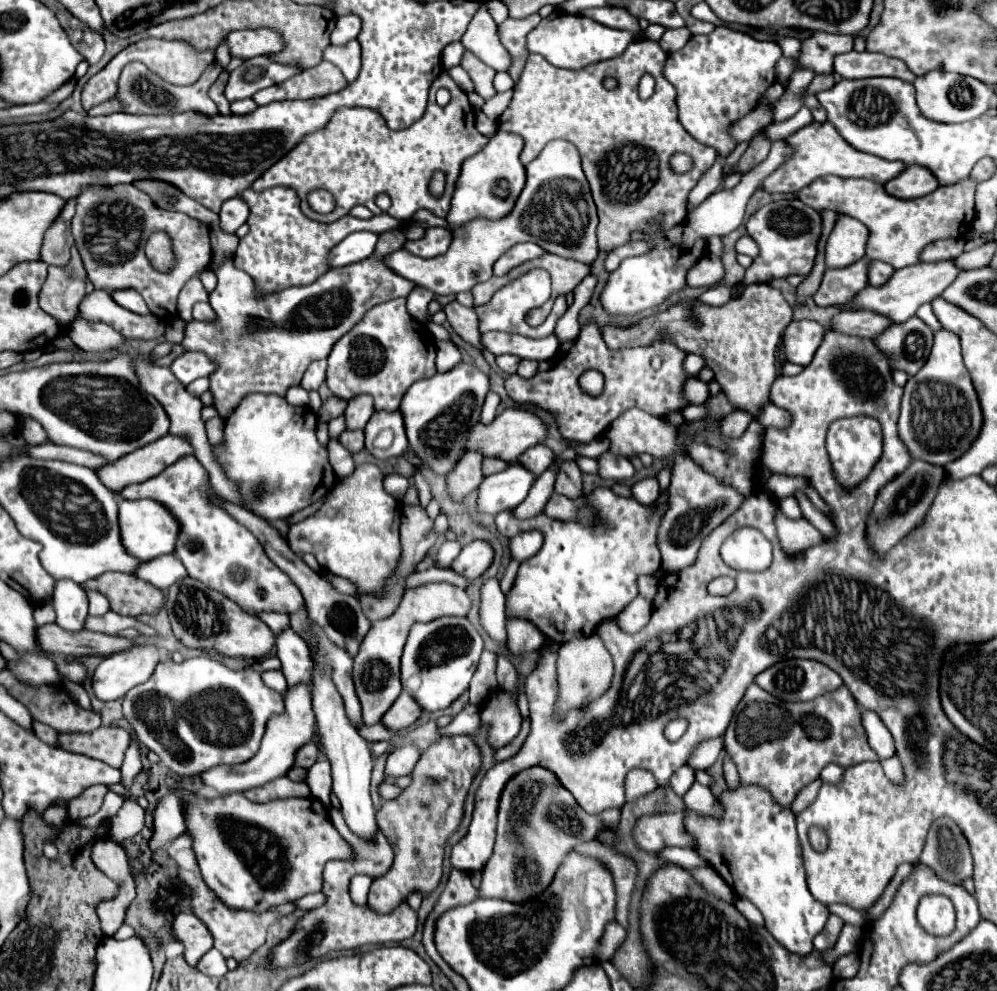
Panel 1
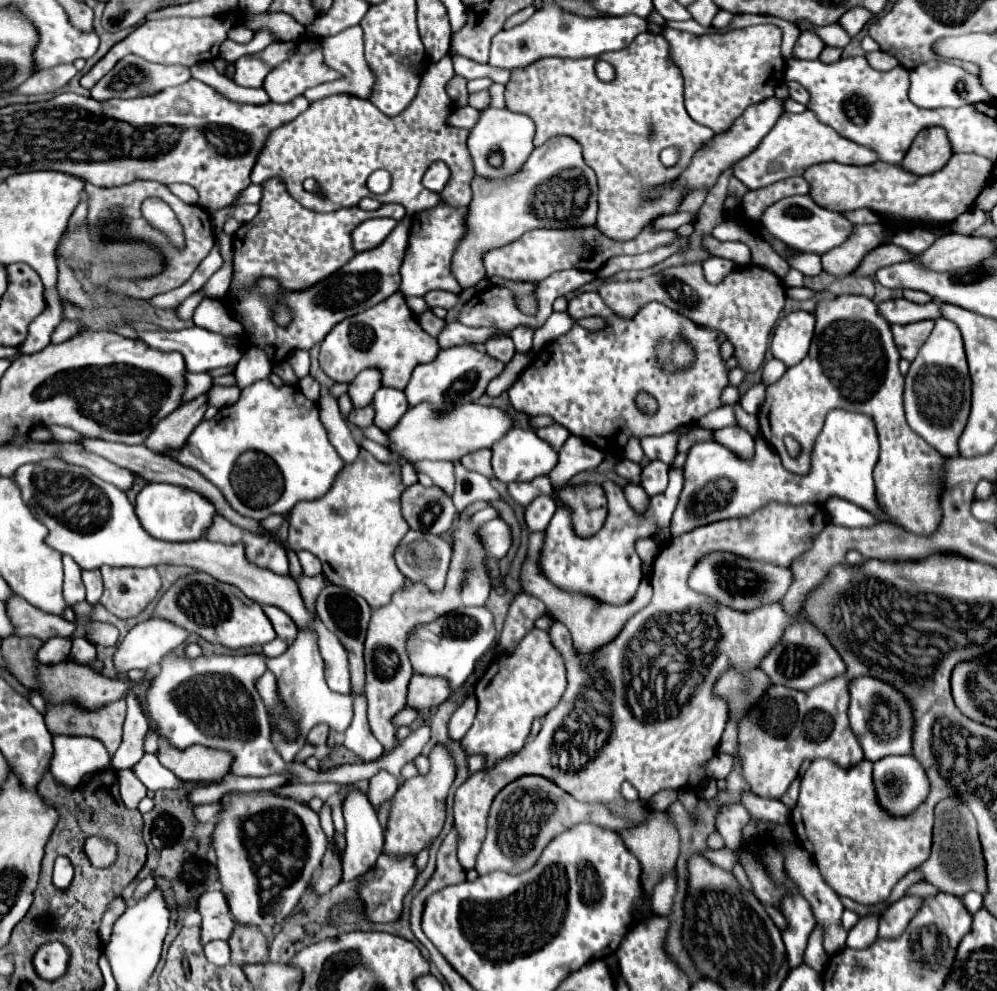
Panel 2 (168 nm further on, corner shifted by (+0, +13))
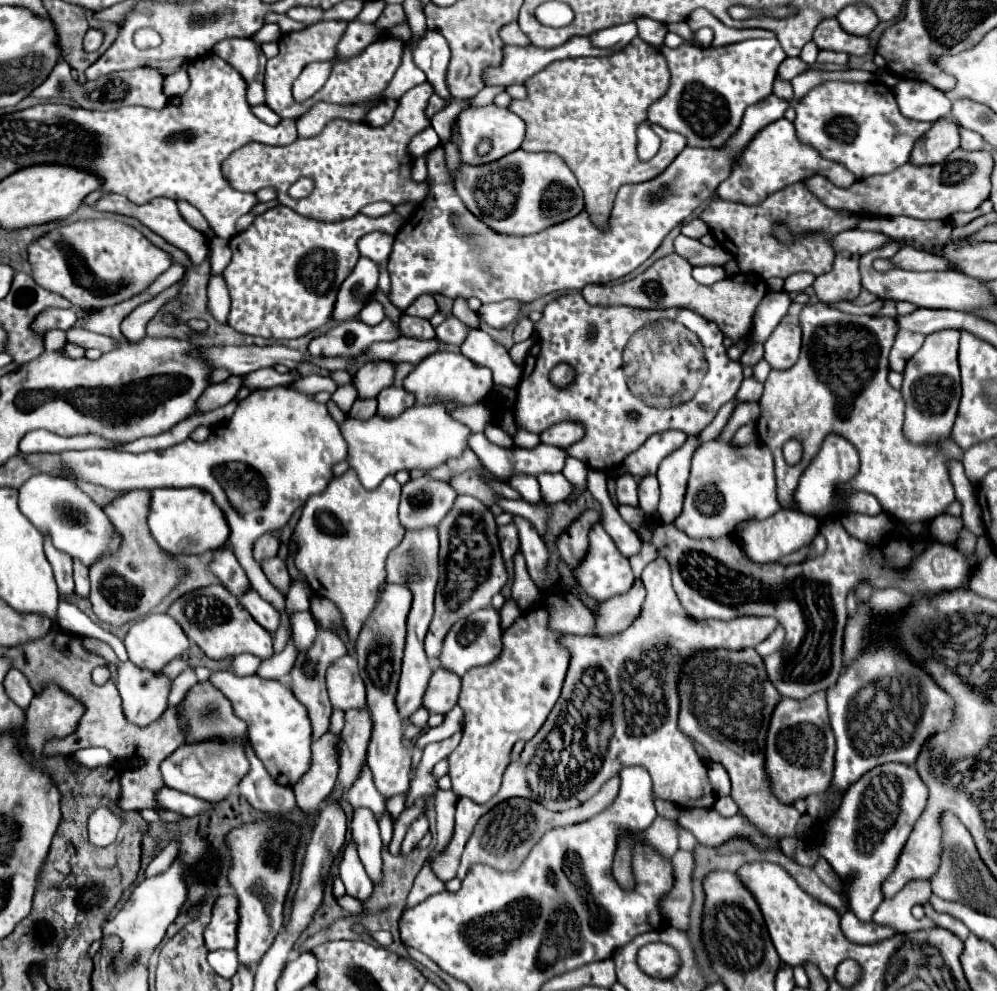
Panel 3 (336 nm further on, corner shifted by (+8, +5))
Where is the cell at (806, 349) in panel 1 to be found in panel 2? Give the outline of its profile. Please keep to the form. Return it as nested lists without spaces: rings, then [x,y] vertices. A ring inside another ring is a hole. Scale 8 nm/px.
[[[792,312],[786,314],[772,336],[772,354],[782,360],[788,368],[798,364],[806,354],[814,334],[814,314],[810,312]]]

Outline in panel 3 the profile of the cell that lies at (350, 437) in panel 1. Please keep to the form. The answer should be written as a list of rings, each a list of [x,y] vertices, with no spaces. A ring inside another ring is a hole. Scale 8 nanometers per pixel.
[[[356,400],[348,414],[350,414],[350,418],[368,420],[376,414],[376,400]]]

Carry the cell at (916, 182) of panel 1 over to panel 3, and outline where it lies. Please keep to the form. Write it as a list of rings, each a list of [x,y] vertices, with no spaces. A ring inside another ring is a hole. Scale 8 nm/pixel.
[[[942,118],[914,144],[910,164],[938,164],[958,148],[958,140],[956,124]]]

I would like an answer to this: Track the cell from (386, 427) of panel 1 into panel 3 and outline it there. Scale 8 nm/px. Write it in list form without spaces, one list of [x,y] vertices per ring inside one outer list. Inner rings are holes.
[[[386,388],[378,394],[378,416],[398,418],[406,408],[414,404],[414,398],[404,388]]]

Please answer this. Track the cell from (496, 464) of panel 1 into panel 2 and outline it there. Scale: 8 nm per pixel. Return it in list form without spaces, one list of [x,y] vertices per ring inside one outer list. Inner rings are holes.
[[[476,450],[476,452],[466,454],[464,458],[460,458],[460,464],[466,470],[484,474],[486,478],[494,478],[494,472],[492,472],[492,466],[490,466],[490,456],[492,456],[490,450]]]

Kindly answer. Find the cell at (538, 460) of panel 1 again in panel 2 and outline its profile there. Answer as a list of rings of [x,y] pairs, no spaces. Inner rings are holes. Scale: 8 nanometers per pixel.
[[[548,424],[548,426],[544,426],[544,428],[538,428],[536,430],[536,434],[542,438],[542,440],[546,440],[548,444],[552,444],[556,450],[560,450],[560,446],[566,442],[566,438],[570,436],[570,432],[568,432],[568,428],[564,428],[562,424]]]

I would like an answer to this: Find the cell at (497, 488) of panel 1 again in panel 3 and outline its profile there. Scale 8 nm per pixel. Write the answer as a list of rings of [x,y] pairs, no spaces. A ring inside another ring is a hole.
[[[484,432],[474,434],[470,438],[470,448],[476,452],[476,456],[482,460],[484,468],[498,480],[510,480],[514,476],[526,474],[526,476],[540,476],[544,472],[560,472],[564,468],[564,460],[566,460],[566,450],[562,448],[554,448],[554,446],[536,446],[536,448],[520,448],[520,446],[512,446],[512,448],[504,448],[498,444],[492,444]]]

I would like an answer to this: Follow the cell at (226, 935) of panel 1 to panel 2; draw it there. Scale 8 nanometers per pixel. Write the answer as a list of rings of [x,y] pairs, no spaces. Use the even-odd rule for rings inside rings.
[[[236,924],[236,930],[228,940],[228,944],[232,950],[232,962],[238,966],[266,962],[268,942],[258,928]]]

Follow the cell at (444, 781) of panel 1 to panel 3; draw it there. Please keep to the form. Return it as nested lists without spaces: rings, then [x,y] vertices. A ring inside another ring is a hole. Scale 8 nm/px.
[[[420,798],[420,800],[414,800],[412,806],[404,808],[404,812],[398,816],[398,820],[396,820],[396,824],[394,824],[392,842],[390,842],[390,846],[388,846],[390,854],[398,854],[400,844],[402,844],[402,840],[404,840],[410,824],[412,824],[418,816],[422,816],[422,812],[424,812],[424,800],[422,800],[422,798]]]

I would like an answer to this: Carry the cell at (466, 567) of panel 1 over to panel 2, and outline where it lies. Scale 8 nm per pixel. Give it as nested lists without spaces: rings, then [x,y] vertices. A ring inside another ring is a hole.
[[[496,518],[496,520],[482,524],[480,536],[482,536],[482,544],[484,544],[486,552],[490,554],[490,558],[498,558],[498,560],[504,558],[512,546],[510,526],[502,518]]]

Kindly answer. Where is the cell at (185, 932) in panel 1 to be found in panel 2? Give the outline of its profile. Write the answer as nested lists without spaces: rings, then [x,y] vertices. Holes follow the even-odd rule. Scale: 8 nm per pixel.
[[[222,892],[202,894],[198,900],[198,912],[202,914],[202,944],[230,938],[236,920],[234,916],[230,916],[230,908]]]

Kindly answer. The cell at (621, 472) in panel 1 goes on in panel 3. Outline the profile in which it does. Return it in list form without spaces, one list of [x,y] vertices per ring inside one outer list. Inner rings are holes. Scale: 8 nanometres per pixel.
[[[630,474],[618,476],[616,478],[616,498],[618,504],[630,504],[630,506],[638,506],[638,492],[636,492],[636,480]]]

